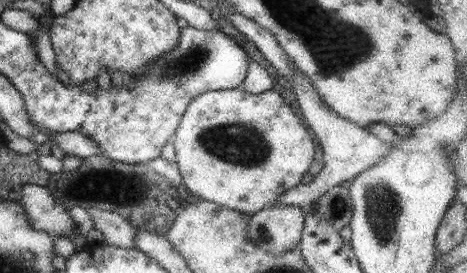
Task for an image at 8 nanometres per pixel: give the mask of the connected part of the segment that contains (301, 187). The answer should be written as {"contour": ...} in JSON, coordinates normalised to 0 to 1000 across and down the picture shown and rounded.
{"contour":[[[619,231],[619,256],[627,264],[621,315],[625,337],[632,341],[634,377],[645,399],[651,458],[666,476],[670,498],[675,498],[672,513],[681,520],[681,535],[687,535],[694,604],[664,667],[627,681],[627,689],[619,689],[619,696],[597,711],[589,725],[587,747],[636,751],[649,762],[677,744],[687,725],[687,714],[694,714],[713,681],[726,678],[739,659],[756,659],[760,641],[769,641],[777,623],[786,623],[786,612],[794,612],[807,590],[816,590],[837,553],[837,527],[816,520],[803,495],[784,484],[782,469],[756,458],[752,443],[717,418],[683,359],[662,289],[627,231]]]}

